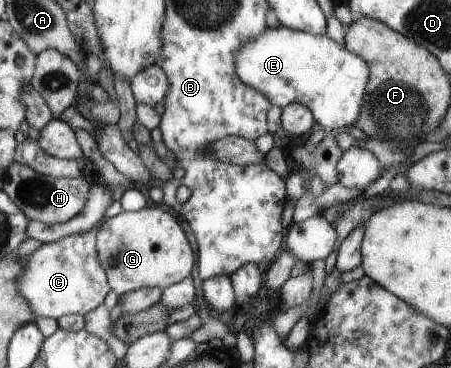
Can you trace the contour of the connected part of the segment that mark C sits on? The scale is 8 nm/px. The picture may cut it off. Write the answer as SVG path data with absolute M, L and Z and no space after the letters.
M99 225L85 234L69 235L57 242L44 243L25 258L27 270L23 270L19 278L19 294L31 304L31 310L39 318L48 316L57 320L66 314L85 316L103 305L107 292L113 288L109 288L106 269L97 260L97 230Z

